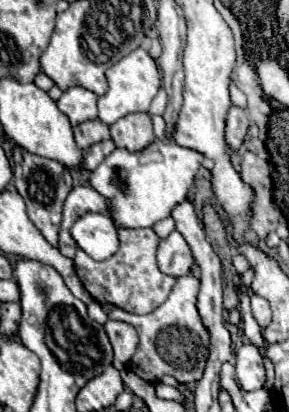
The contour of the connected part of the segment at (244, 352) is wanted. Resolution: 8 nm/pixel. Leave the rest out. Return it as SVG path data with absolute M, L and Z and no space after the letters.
M252 343L242 345L236 351L236 373L242 389L262 389L266 383L266 371L262 365L262 355Z

